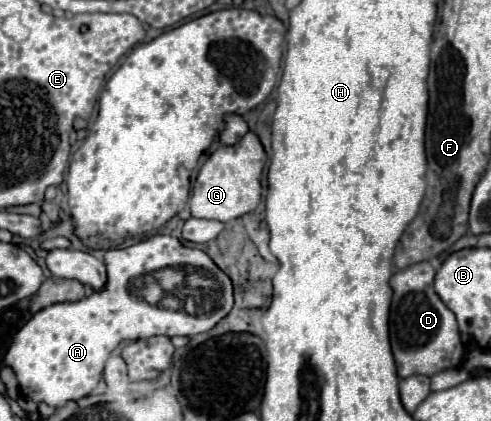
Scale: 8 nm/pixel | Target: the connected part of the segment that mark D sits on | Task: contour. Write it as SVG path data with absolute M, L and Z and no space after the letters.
M419 262L395 272L389 280L389 286L393 290L389 332L399 378L407 378L413 374L433 376L441 370L459 368L463 364L465 354L455 314L435 294L433 278L435 268L429 262Z

